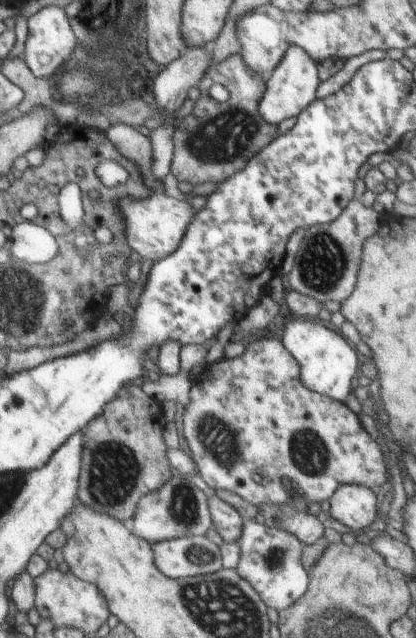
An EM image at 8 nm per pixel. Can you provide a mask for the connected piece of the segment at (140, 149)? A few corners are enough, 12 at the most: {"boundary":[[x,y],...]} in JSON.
{"boundary":[[126,123],[106,135],[142,169],[147,192],[163,187],[152,173],[150,136]]}

